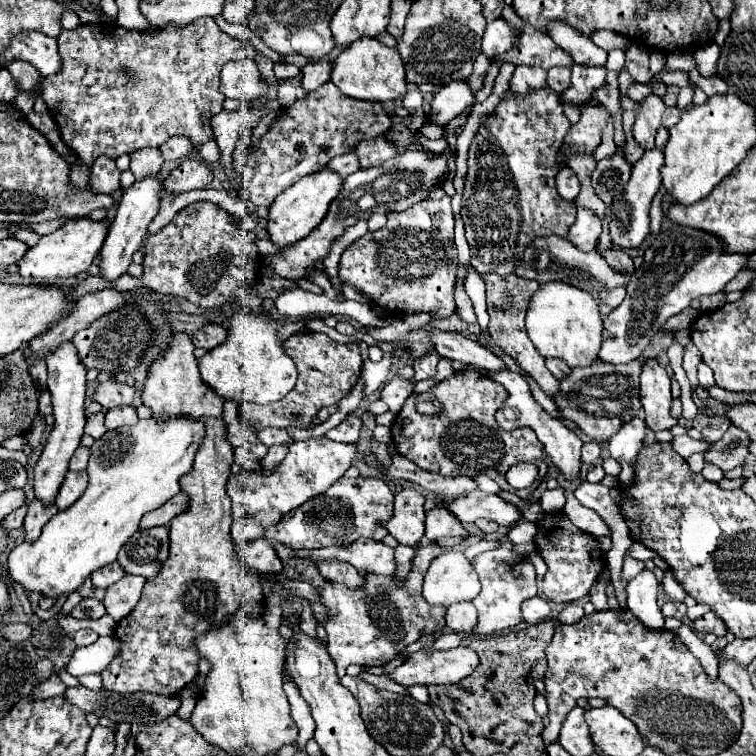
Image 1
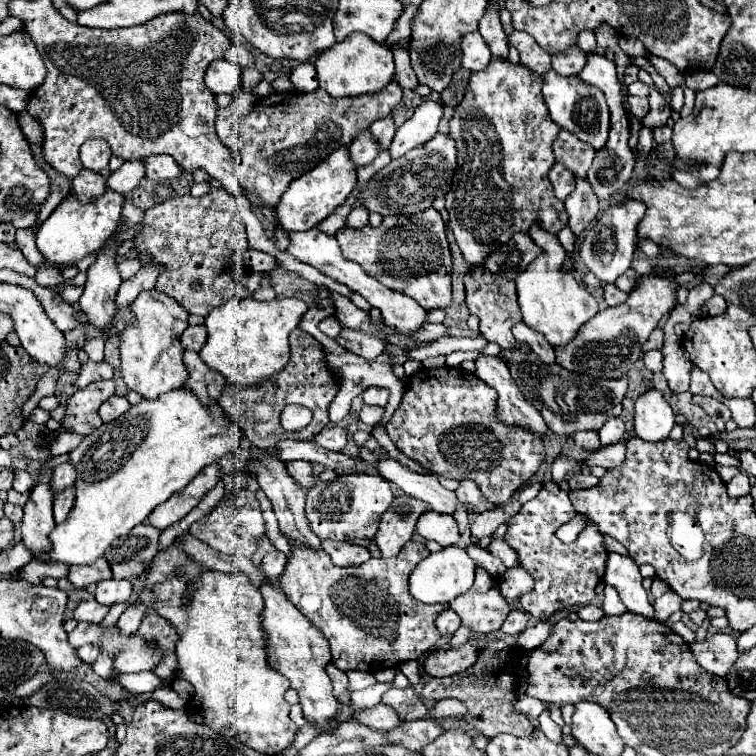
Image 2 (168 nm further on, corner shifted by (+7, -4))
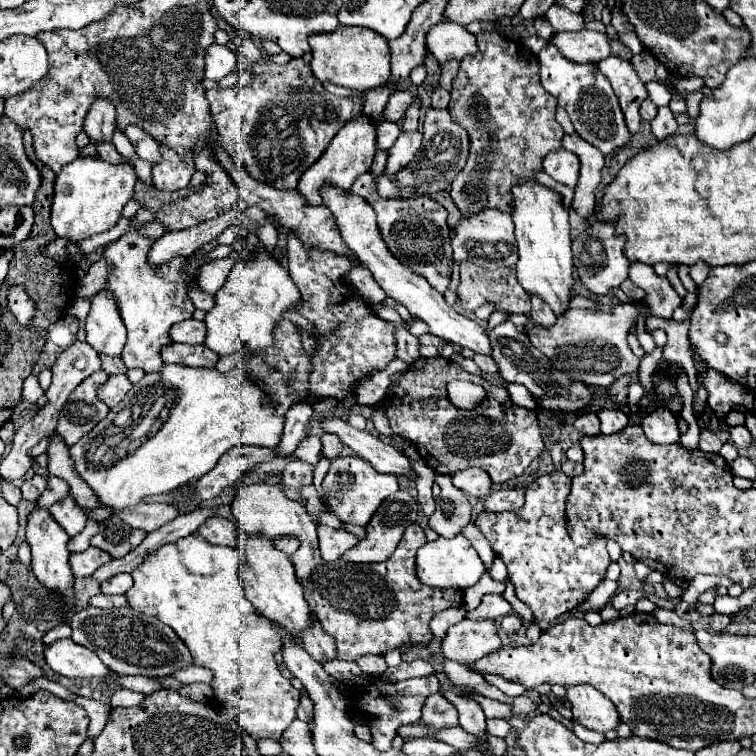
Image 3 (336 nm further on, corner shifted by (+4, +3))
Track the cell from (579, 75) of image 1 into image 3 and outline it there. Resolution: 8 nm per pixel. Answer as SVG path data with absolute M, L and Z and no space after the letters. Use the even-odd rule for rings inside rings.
M547 44L537 54L537 62L539 62L539 76L541 76L543 88L557 98L559 106L567 110L577 134L583 140L599 148L605 156L617 152L631 140L633 134L627 130L619 100L609 80L599 72L595 62L587 62L587 64L571 62L557 50L555 44Z

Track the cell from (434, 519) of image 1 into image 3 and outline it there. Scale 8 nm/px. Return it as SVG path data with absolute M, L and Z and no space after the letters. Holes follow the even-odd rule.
M437 474L435 482L441 486L441 494L435 498L435 512L429 518L429 528L433 528L443 538L457 536L471 520L471 504L467 496L451 484L451 478Z

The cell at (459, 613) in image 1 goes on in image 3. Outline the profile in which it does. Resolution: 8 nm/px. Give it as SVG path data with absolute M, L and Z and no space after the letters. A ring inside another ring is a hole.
M461 606L461 608L449 608L449 610L443 610L443 612L435 614L435 618L431 618L431 634L435 638L443 638L447 634L449 626L461 622L465 618L465 614L467 614L465 606Z

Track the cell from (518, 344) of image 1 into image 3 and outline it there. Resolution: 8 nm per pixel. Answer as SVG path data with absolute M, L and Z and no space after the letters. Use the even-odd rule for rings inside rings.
M461 262L461 278L457 286L457 296L465 304L465 308L475 310L485 302L493 302L499 310L509 310L511 314L527 314L531 312L531 298L519 286L515 278L515 268L499 268L499 270L483 270L471 262Z

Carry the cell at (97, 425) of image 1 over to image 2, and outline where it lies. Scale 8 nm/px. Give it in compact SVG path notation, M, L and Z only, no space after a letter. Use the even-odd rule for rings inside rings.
M60 433L60 435L56 437L56 441L50 445L50 451L56 453L56 455L70 453L70 451L74 451L82 441L84 441L84 437L76 435L76 433Z

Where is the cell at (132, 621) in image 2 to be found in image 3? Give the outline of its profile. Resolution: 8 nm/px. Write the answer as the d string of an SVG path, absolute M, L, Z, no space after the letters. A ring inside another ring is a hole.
M195 532L187 538L179 538L175 544L165 544L153 554L147 554L143 562L131 572L135 584L127 592L127 600L133 610L151 614L171 626L175 634L187 644L195 664L213 672L215 680L211 686L215 690L215 700L223 706L223 718L237 720L255 740L279 740L283 730L295 720L301 692L293 688L291 682L277 670L273 652L279 652L281 636L267 622L267 618L259 618L259 614L255 614L255 606L247 602L247 594L243 594L243 582L239 582L241 562L243 556L237 548L209 544L201 534Z

